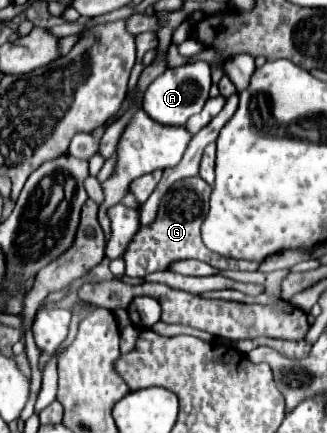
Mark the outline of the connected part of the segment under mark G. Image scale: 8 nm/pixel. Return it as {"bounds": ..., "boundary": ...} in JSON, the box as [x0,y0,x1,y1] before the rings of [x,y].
{"bounds":[122,177,258,277],"boundary":[[[190,177],[190,179],[182,179],[178,183],[172,185],[172,189],[164,195],[160,209],[158,209],[158,217],[152,225],[142,227],[130,241],[130,245],[126,247],[128,255],[122,255],[124,263],[126,263],[126,271],[124,275],[128,277],[144,277],[148,273],[154,271],[164,271],[168,269],[172,263],[182,261],[182,259],[198,259],[204,261],[216,269],[240,269],[240,271],[256,271],[258,269],[258,261],[244,261],[244,259],[228,259],[222,257],[218,253],[212,253],[206,249],[206,245],[202,243],[200,237],[200,225],[208,213],[208,199],[210,199],[210,191],[212,187],[200,179],[200,177]]]}

